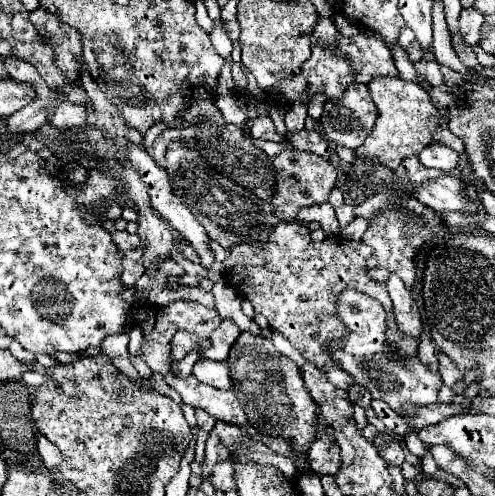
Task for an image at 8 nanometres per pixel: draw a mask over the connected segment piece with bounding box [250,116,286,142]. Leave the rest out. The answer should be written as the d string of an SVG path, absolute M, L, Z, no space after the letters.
M268 116L266 118L256 118L254 122L250 122L250 132L252 132L254 138L260 138L260 140L270 140L270 142L286 140L286 136L280 136L276 132L276 126Z

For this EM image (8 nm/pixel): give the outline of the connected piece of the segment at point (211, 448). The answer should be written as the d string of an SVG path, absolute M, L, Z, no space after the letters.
M214 432L208 436L206 440L206 462L204 462L204 472L210 470L214 464L218 464L220 460L228 460L230 452L228 448L218 440L218 436L214 436Z

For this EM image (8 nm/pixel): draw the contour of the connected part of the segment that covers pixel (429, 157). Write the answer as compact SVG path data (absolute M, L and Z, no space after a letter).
M432 144L432 146L428 146L420 152L418 160L422 160L422 164L428 166L428 168L438 168L442 172L452 172L454 168L458 168L460 154L454 152L452 148L444 146L444 144Z

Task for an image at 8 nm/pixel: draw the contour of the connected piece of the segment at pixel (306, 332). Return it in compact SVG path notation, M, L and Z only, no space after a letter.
M280 222L274 226L262 248L250 246L246 242L232 246L232 254L228 260L224 260L224 278L252 302L256 312L268 318L270 328L278 330L306 361L313 362L316 355L326 352L330 340L338 340L346 334L346 328L336 316L336 306L340 290L348 286L382 302L386 310L388 344L398 348L400 356L414 356L418 350L418 340L404 336L398 330L386 286L372 282L366 274L366 258L370 254L372 248L364 242L354 242L342 236L330 236L322 242L314 242L310 238L310 230L304 224Z

